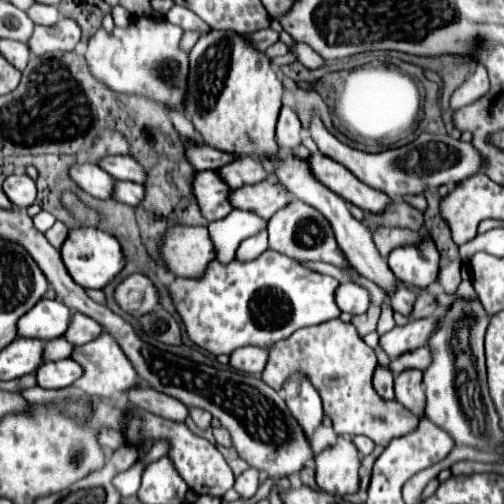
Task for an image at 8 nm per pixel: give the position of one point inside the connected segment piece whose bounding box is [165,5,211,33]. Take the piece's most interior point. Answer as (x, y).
(181, 16)

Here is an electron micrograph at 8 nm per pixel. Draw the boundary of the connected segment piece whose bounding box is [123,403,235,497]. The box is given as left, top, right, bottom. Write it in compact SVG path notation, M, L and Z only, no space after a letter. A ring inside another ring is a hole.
M131 403L125 405L123 415L125 415L125 419L123 419L123 437L125 437L127 445L139 447L145 441L151 441L151 443L167 441L169 443L167 457L173 461L173 467L185 479L185 483L189 485L189 489L193 493L211 495L211 497L223 497L229 489L233 489L235 475L233 475L231 467L227 465L227 461L223 459L223 455L205 437L199 437L199 435L191 433L185 423L175 423L175 421L161 419L161 417L157 417L153 413L145 413L145 409L141 409L137 405L131 405Z

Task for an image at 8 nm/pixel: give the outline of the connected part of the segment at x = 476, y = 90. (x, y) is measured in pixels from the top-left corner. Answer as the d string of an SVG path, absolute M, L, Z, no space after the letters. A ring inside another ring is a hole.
M477 65L475 73L453 93L451 97L451 109L457 111L465 105L471 105L473 101L479 101L481 95L485 95L489 91L489 79L487 79L487 71L483 65Z

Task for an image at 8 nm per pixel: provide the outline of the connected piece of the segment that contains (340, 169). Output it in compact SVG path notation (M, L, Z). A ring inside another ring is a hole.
M313 153L309 157L309 167L323 185L327 185L333 193L341 195L345 201L361 207L363 211L379 215L393 203L383 191L363 185L349 169L321 153Z

